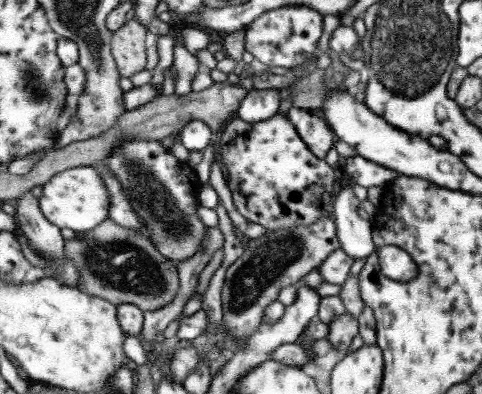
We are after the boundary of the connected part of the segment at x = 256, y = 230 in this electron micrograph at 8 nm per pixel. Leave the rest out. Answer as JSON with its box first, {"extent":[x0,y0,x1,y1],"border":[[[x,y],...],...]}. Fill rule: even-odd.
{"extent":[208,161,266,239],"border":[[[210,161],[208,185],[216,191],[218,199],[222,201],[222,207],[226,209],[226,213],[228,213],[228,217],[230,217],[230,221],[232,221],[232,225],[234,225],[236,231],[242,231],[246,239],[258,239],[258,237],[266,235],[266,229],[264,229],[262,225],[254,225],[254,223],[246,221],[246,219],[236,211],[236,207],[234,207],[234,203],[232,203],[232,191],[228,189],[228,185],[226,185],[226,181],[224,181],[224,177],[222,177],[222,171],[220,171],[220,167],[218,167],[216,161]]]}

